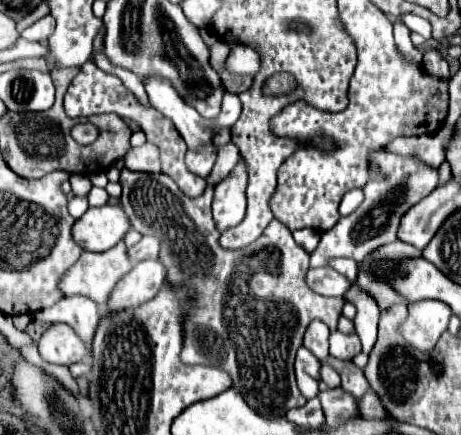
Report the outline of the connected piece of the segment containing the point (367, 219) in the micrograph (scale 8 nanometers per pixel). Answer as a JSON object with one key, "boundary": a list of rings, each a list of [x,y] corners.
{"boundary":[[[372,152],[368,156],[370,164],[370,180],[362,188],[364,190],[364,202],[350,214],[338,220],[338,224],[332,230],[322,232],[318,248],[310,254],[310,268],[328,268],[328,258],[340,258],[348,256],[356,262],[362,262],[370,252],[372,262],[402,262],[410,258],[422,256],[422,252],[402,240],[396,240],[398,234],[398,222],[414,202],[422,200],[426,194],[430,194],[438,184],[438,170],[432,166],[426,166],[422,158],[412,156],[400,156],[392,152]]]}

